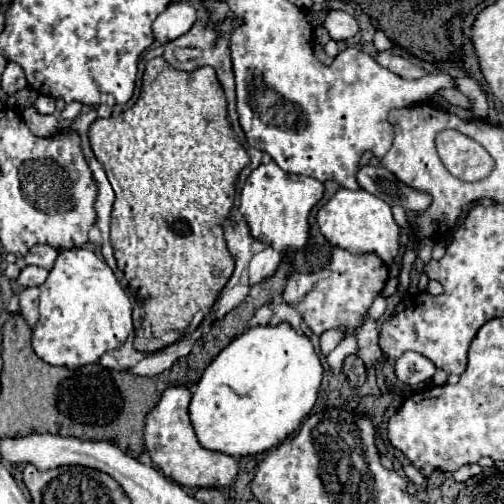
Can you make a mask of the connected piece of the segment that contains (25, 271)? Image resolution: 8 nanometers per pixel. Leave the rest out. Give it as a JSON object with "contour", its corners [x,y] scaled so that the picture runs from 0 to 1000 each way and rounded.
{"contour":[[[48,528],[32,560],[44,571],[56,571],[56,567],[79,567],[83,560],[91,560],[91,552],[95,552],[95,536],[79,532],[79,528]]]}

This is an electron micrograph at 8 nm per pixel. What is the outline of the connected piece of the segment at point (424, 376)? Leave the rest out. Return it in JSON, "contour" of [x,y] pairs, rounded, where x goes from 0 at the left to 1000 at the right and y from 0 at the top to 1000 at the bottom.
{"contour":[[[802,698],[786,718],[782,718],[786,750],[806,762],[806,766],[825,766],[829,758],[853,754],[865,742],[865,726],[845,714],[845,706],[829,698]]]}

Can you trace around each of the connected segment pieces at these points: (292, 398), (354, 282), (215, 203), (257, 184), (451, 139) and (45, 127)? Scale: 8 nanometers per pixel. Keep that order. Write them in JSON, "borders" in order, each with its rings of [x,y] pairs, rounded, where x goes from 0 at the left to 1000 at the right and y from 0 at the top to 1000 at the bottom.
{"borders":[[[[575,643],[552,647],[508,647],[464,671],[405,734],[381,794],[377,794],[377,837],[393,865],[393,877],[409,893],[440,897],[452,905],[496,905],[520,901],[552,885],[575,865],[619,813],[631,766],[639,754],[639,722],[623,687],[607,667],[595,667]]],[[[663,492],[659,520],[643,536],[623,544],[575,540],[567,548],[560,595],[599,627],[607,647],[627,667],[659,651],[687,655],[687,667],[706,663],[706,675],[710,675],[706,706],[722,718],[726,730],[738,730],[762,710],[762,698],[750,687],[750,651],[738,651],[746,647],[746,639],[726,631],[726,619],[738,607],[742,591],[758,583],[766,556],[770,556],[770,528],[746,504],[706,508],[706,504],[694,504],[690,496]]],[[[302,115],[294,127],[290,127],[290,139],[286,139],[286,151],[282,151],[282,179],[278,179],[278,194],[274,202],[246,218],[242,226],[234,230],[218,230],[218,234],[194,234],[175,270],[179,270],[179,290],[187,298],[187,310],[198,317],[198,325],[206,329],[210,337],[210,349],[230,381],[230,397],[226,397],[226,413],[222,413],[222,460],[218,460],[218,476],[222,476],[222,492],[226,492],[226,510],[234,520],[234,532],[242,532],[258,571],[270,575],[270,583],[282,591],[282,607],[286,607],[286,631],[282,631],[282,647],[270,655],[270,675],[266,675],[266,687],[274,698],[310,698],[310,694],[321,694],[337,683],[345,683],[349,675],[365,671],[377,643],[381,643],[381,627],[389,619],[405,619],[413,623],[421,603],[429,599],[437,575],[448,567],[452,552],[460,548],[464,540],[464,512],[460,504],[452,500],[448,492],[448,476],[444,472],[444,460],[440,460],[440,440],[448,437],[456,413],[462,411],[466,391],[466,361],[476,345],[476,337],[484,329],[492,329],[496,313],[492,313],[492,302],[468,282],[468,270],[448,238],[448,190],[444,190],[444,175],[440,167],[433,163],[429,155],[429,143],[425,135],[417,131],[401,131],[385,143],[357,143],[357,139],[345,139],[337,135],[337,127],[329,127],[329,119],[321,115]]],[[[544,317],[516,325],[488,357],[480,373],[476,421],[488,433],[504,472],[528,480],[552,500],[595,496],[611,476],[611,425],[619,409],[639,393],[639,361],[599,345],[563,341]]],[[[881,258],[881,262],[873,262],[869,274],[865,274],[865,290],[869,290],[873,317],[881,321],[881,329],[889,321],[889,337],[901,349],[944,353],[944,337],[972,337],[972,329],[976,329],[976,310],[960,306],[964,298],[944,278],[933,278],[933,270],[917,266],[909,258]]],[[[56,210],[48,222],[44,222],[52,246],[60,250],[60,258],[71,266],[71,270],[103,270],[119,258],[119,246],[115,246],[115,234],[111,226],[99,226],[99,230],[83,230],[67,210]]]]}

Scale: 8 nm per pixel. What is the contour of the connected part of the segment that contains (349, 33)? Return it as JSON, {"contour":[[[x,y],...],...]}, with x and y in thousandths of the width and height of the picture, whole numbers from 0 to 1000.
{"contour":[[[655,20],[655,24],[647,24],[643,56],[651,60],[659,79],[690,79],[690,75],[698,75],[714,60],[710,40],[702,32],[694,32],[690,24],[683,24],[683,20]]]}

